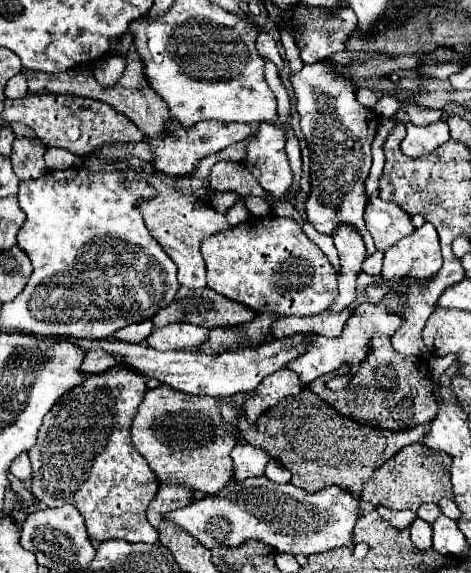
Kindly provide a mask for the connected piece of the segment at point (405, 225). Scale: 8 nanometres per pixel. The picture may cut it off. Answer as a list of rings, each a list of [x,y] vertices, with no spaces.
[[[381,198],[369,200],[365,210],[365,226],[373,236],[377,250],[383,252],[415,230],[411,216],[403,208],[393,202],[383,202]]]

